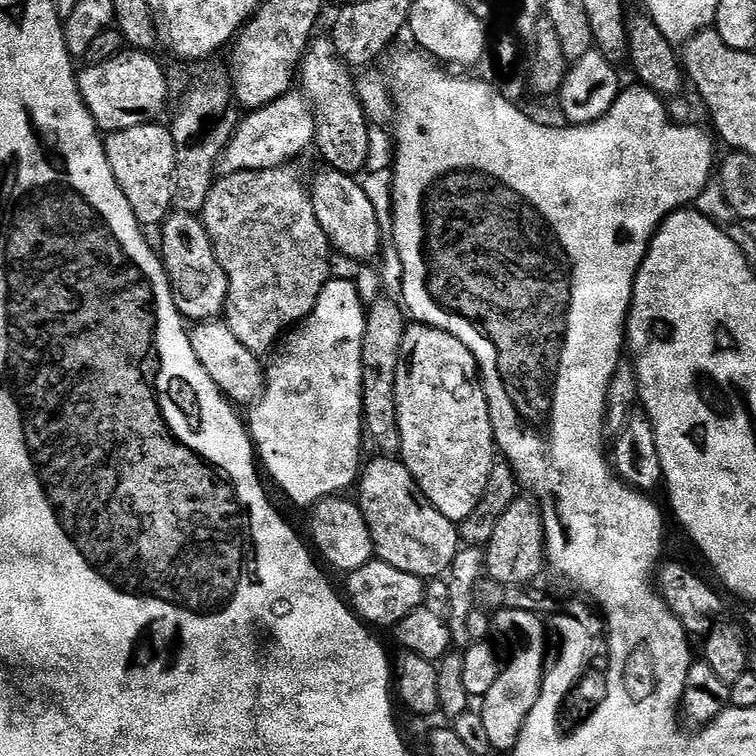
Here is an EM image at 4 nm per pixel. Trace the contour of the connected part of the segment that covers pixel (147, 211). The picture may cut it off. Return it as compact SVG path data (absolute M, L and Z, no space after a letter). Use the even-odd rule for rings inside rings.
M153 122L142 126L130 126L130 130L118 130L103 137L106 158L114 178L130 202L136 221L141 226L163 225L174 208L176 195L176 151L171 127Z

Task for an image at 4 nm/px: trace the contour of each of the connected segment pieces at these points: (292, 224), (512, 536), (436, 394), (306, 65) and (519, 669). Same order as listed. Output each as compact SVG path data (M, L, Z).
M289 162L280 168L220 176L212 185L202 209L202 219L210 234L214 254L228 275L228 297L223 319L234 338L238 338L246 350L257 354L271 353L285 333L312 313L318 294L322 294L322 286L326 286L326 282L334 276L334 249L328 243L322 226L318 226L312 193L296 166Z
M517 495L510 510L502 514L502 519L494 529L494 538L490 538L486 546L484 566L488 578L497 579L509 586L530 585L539 577L536 575L546 568L544 519L540 513L540 505L531 495Z
M413 323L405 331L402 354L398 362L396 383L398 430L400 431L399 459L410 470L426 498L446 518L459 522L478 506L490 478L490 470L498 458L494 430L490 422L490 406L478 379L476 360L458 338L428 324Z
M318 36L310 42L301 60L298 82L316 117L314 146L324 158L323 163L340 173L356 176L367 164L371 125L361 106L356 80L351 74L349 65L337 54L331 37Z
M501 607L500 611L498 611L496 614L493 613L492 616L492 628L493 631L497 632L497 634L504 638L508 645L512 646L512 650L508 654L508 660L506 656L506 661L504 664L504 667L501 669L501 672L499 674L499 678L495 680L494 686L490 688L490 690L487 692L486 695L481 699L480 704L482 704L482 728L486 734L486 738L489 742L489 744L496 750L500 752L510 752L513 748L516 747L517 739L520 737L520 735L523 735L523 729L526 718L530 714L530 710L534 708L534 703L537 702L538 698L541 694L541 686L543 684L543 678L546 674L546 657L544 658L544 628L546 632L546 626L544 623L544 626L541 622L543 620L537 613L534 613L532 611L526 611L526 610L518 610L516 608L508 608L508 607Z

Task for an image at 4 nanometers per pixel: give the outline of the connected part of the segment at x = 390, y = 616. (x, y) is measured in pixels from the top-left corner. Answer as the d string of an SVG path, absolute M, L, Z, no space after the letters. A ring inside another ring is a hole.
M374 558L366 562L366 566L358 566L358 570L347 573L346 580L347 603L361 621L373 629L395 629L396 624L406 618L406 614L414 614L414 610L424 607L425 581L414 574L406 574L406 570L397 570L396 567L390 566L390 562L382 562L379 558Z

